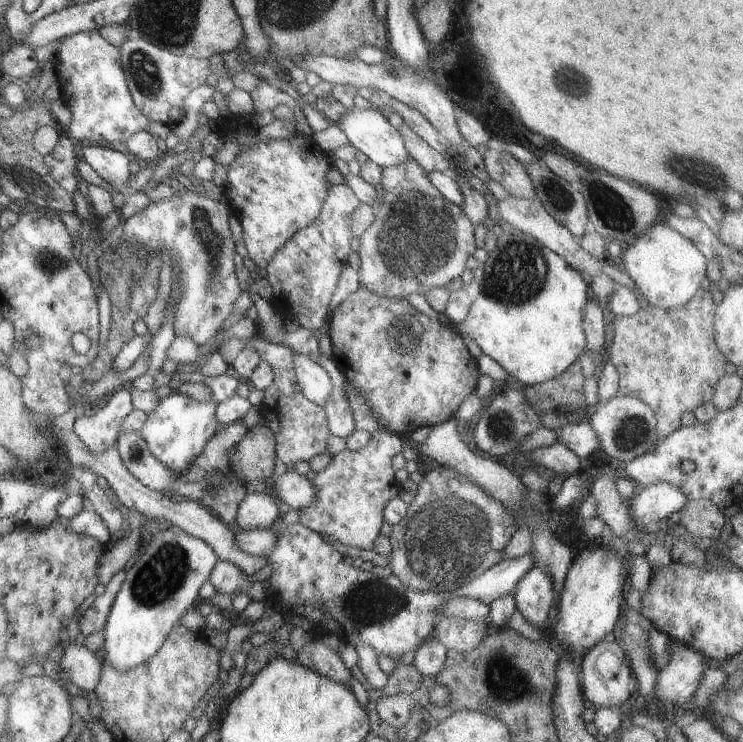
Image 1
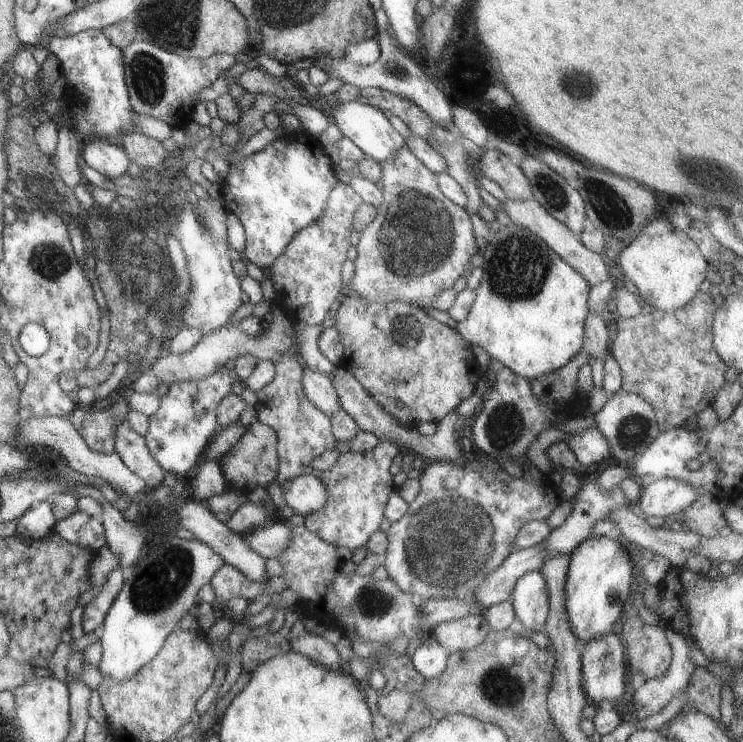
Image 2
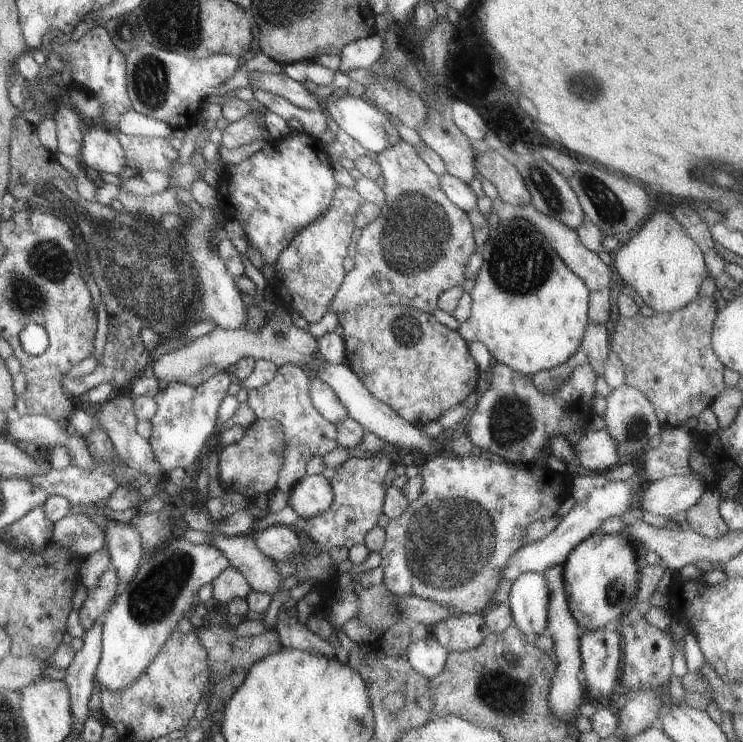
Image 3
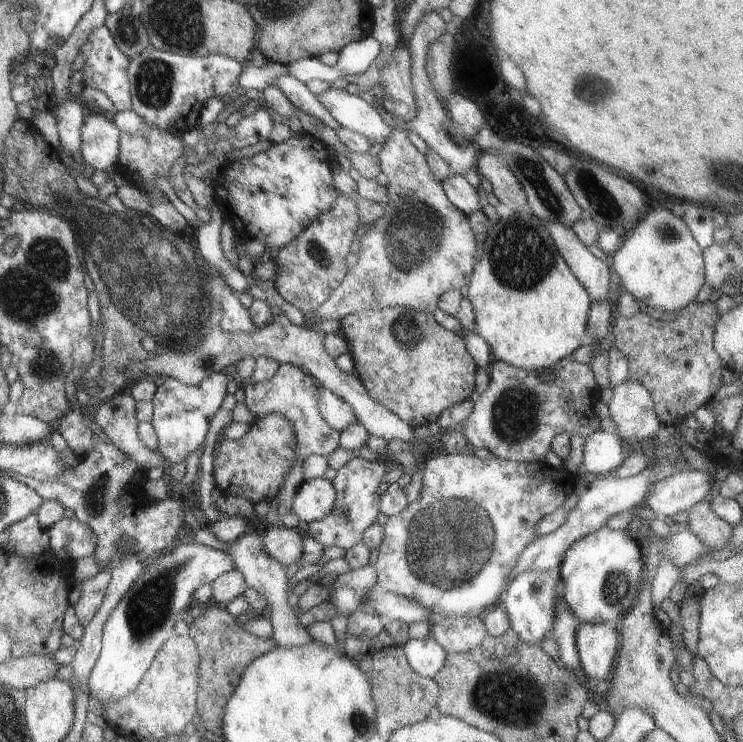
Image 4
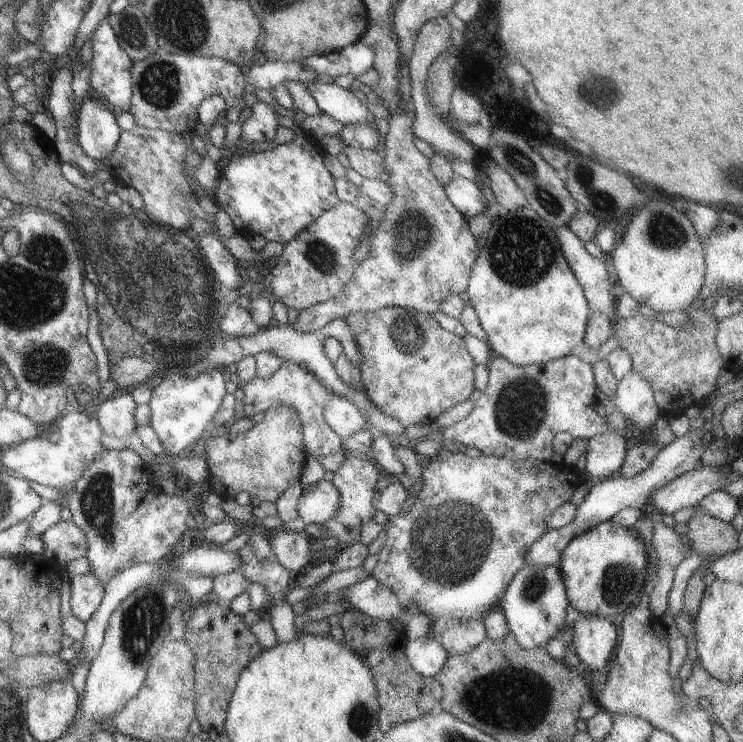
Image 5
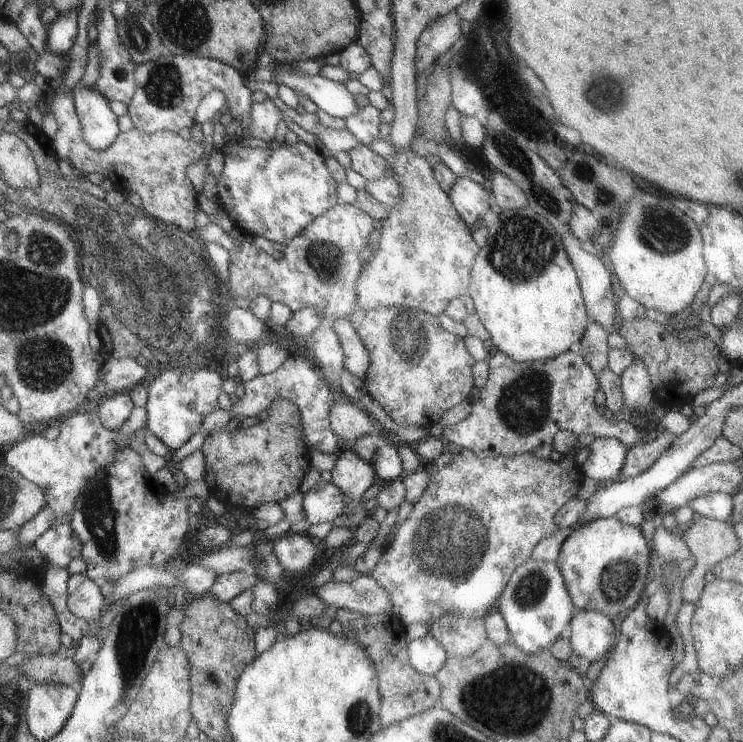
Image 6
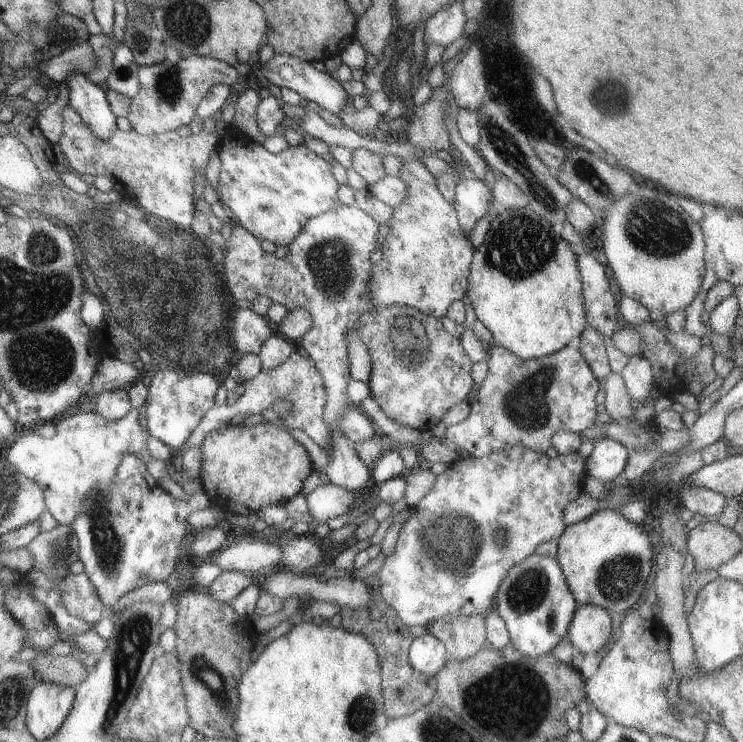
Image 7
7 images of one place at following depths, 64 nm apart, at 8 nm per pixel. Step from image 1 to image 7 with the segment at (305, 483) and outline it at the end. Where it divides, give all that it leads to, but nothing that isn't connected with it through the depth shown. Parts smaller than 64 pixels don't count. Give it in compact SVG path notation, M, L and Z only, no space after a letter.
M319 483L305 495L307 512L313 518L312 525L345 514L354 497L355 494L349 490L331 483Z

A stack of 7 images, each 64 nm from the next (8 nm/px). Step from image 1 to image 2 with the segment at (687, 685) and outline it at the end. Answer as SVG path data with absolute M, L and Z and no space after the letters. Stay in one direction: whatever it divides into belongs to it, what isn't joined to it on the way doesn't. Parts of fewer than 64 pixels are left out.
M663 625L662 627L671 650L669 666L663 672L663 676L657 676L657 678L651 676L649 680L644 681L641 686L634 689L630 702L632 710L628 710L627 718L622 719L634 721L656 714L673 696L685 693L685 688L689 684L689 678L691 678L691 674L695 670L695 664L689 658L689 648L685 644L684 637L677 634L677 632L673 632L669 626Z

